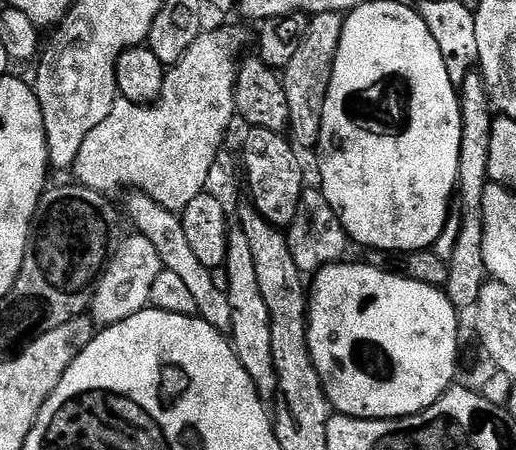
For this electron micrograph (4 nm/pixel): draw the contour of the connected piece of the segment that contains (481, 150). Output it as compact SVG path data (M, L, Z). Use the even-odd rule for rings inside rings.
M480 73L468 75L460 87L460 112L462 113L462 149L460 150L460 182L458 184L458 207L460 203L460 232L452 247L452 257L447 260L449 279L446 290L450 301L457 309L475 308L480 294L490 276L484 260L484 218L482 217L482 197L490 182L490 137L494 104L484 76Z

